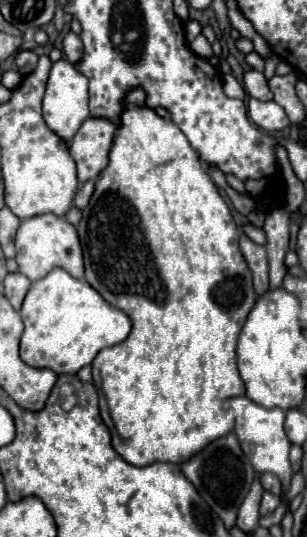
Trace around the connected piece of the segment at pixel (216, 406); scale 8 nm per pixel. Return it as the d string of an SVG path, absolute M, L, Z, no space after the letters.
M134 88L134 92L126 94L126 110L122 114L122 124L116 130L116 138L110 150L110 162L100 172L100 178L96 182L94 196L90 198L90 204L82 210L82 220L78 224L78 236L84 250L84 264L86 264L86 282L114 308L120 308L128 314L132 320L132 332L128 338L116 346L104 348L98 352L98 356L92 362L92 378L94 386L100 396L100 416L110 430L112 446L114 450L132 466L150 466L154 462L172 462L172 464L184 464L188 462L196 452L206 448L216 438L222 438L224 434L234 430L234 418L230 412L222 408L226 398L244 394L242 378L238 376L238 368L234 364L234 352L238 342L238 332L242 330L242 320L246 320L246 312L250 312L250 304L254 304L254 288L252 288L252 274L246 266L246 260L238 248L240 230L230 214L230 208L218 194L216 186L212 184L206 168L202 166L198 154L190 148L186 136L178 130L176 124L170 120L160 118L154 110L146 108L142 96L142 88Z

